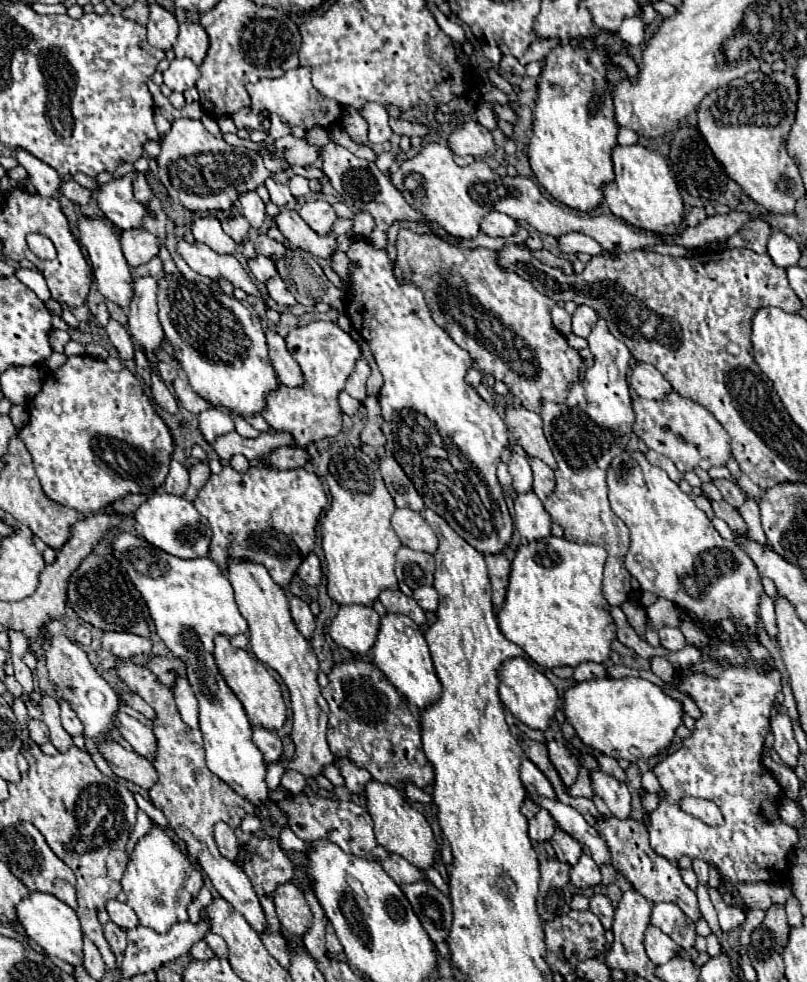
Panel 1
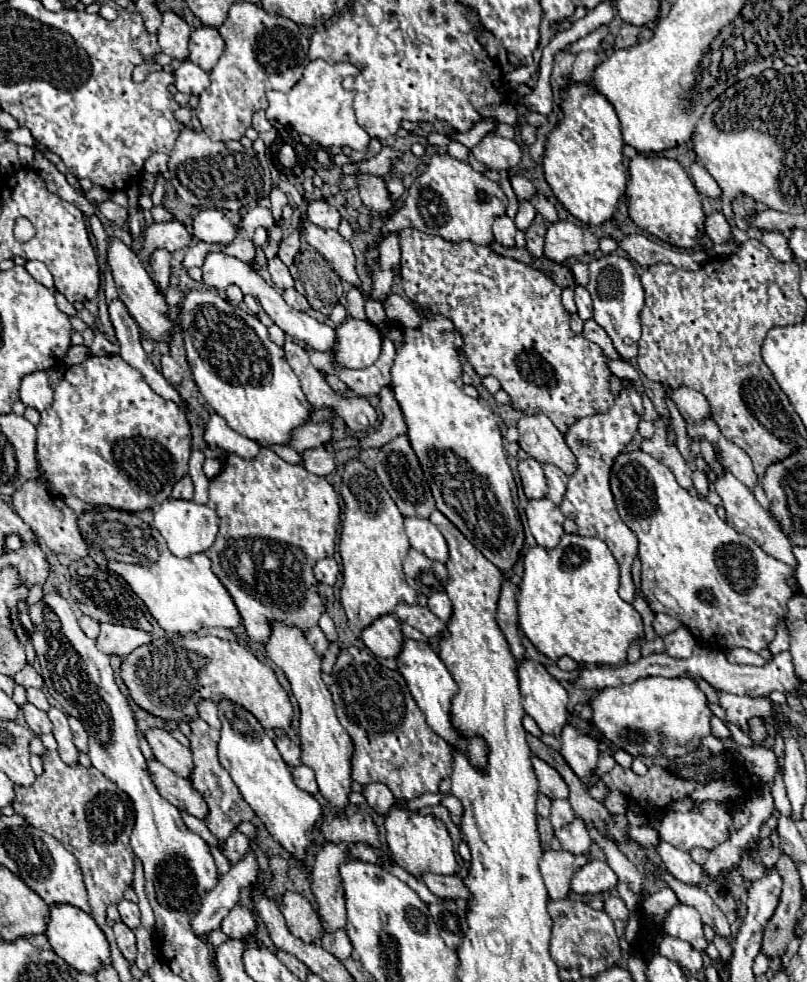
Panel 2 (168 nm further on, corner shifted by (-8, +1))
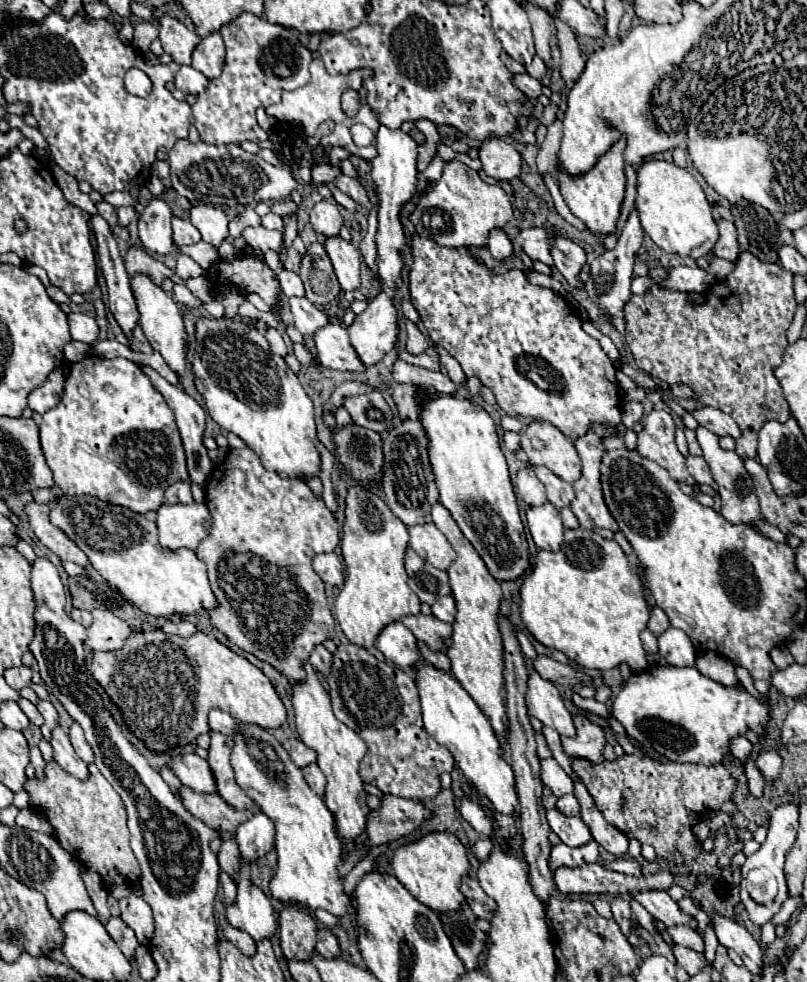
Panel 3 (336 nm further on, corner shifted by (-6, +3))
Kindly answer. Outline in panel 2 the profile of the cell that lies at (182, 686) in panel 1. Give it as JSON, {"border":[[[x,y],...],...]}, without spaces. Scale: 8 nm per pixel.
{"border":[[[202,700],[198,704],[198,712],[200,712],[200,718],[204,722],[208,722],[212,728],[220,728],[220,718],[218,718],[218,708],[214,706],[214,702],[210,700]]]}

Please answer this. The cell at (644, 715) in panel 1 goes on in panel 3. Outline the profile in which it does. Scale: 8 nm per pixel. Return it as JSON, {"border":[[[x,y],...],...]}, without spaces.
{"border":[[[652,666],[640,674],[632,674],[620,688],[612,702],[612,716],[622,724],[626,734],[646,748],[654,748],[658,754],[672,762],[694,762],[694,764],[720,764],[730,756],[728,740],[732,736],[744,734],[746,730],[762,732],[762,724],[768,722],[770,706],[760,704],[752,694],[726,688],[712,678],[702,676],[696,668],[660,668]]]}

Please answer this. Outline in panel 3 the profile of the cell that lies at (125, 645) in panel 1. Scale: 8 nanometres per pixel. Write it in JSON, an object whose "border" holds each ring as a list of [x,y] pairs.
{"border":[[[96,608],[92,616],[94,622],[88,628],[88,638],[86,638],[86,646],[92,650],[104,650],[104,652],[120,650],[124,642],[134,634],[134,630],[126,622],[122,622],[108,610]]]}

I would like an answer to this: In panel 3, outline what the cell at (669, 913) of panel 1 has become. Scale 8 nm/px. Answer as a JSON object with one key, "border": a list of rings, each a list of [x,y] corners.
{"border":[[[668,926],[666,932],[674,940],[674,944],[688,946],[688,948],[700,952],[700,954],[704,952],[704,940],[702,940],[702,936],[692,926]]]}

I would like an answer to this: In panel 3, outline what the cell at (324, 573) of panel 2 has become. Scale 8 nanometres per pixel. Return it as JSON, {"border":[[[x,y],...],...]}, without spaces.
{"border":[[[318,554],[312,562],[316,574],[322,578],[322,582],[328,584],[342,584],[344,582],[344,574],[342,574],[342,562],[336,554]]]}

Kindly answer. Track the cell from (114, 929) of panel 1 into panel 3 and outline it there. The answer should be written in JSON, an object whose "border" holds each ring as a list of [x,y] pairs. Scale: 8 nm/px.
{"border":[[[110,918],[106,922],[106,930],[110,934],[110,938],[118,944],[118,948],[122,950],[122,954],[126,958],[132,958],[136,948],[138,948],[138,940],[134,936],[134,932],[120,920],[120,918]]]}

